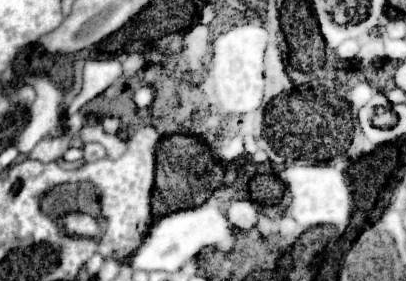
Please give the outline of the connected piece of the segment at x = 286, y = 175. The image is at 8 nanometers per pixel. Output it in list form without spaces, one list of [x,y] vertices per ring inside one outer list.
[[[284,163],[276,175],[284,181],[288,191],[292,193],[292,205],[288,207],[288,215],[294,219],[298,229],[310,229],[314,225],[332,225],[332,227],[348,227],[354,211],[354,195],[350,189],[350,179],[344,169],[334,165],[308,165],[300,167],[294,163]]]

